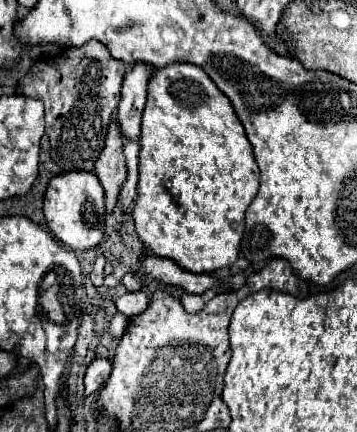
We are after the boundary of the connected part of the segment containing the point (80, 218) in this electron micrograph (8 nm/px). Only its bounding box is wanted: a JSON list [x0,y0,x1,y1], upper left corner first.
[44,172,104,250]

